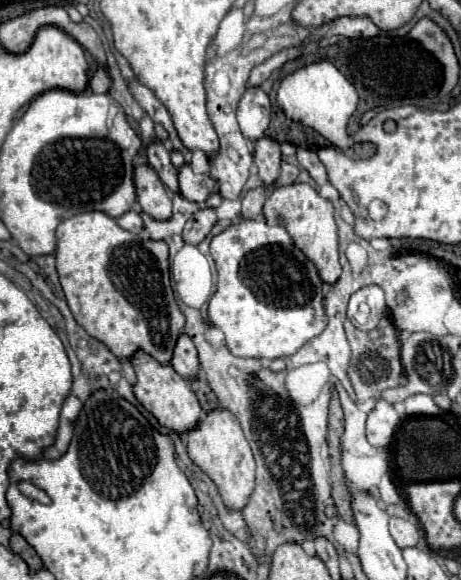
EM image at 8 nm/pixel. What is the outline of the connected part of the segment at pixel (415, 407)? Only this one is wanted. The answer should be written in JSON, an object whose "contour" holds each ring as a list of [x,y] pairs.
{"contour":[[[411,395],[405,399],[407,415],[441,415],[443,409],[433,401],[431,395]]]}

